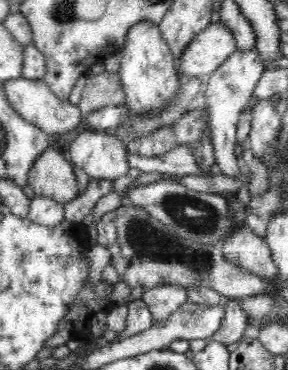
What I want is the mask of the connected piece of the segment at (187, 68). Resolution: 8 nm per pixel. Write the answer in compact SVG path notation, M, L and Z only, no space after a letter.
M221 21L205 27L184 49L177 71L192 78L212 75L237 50L233 33Z

